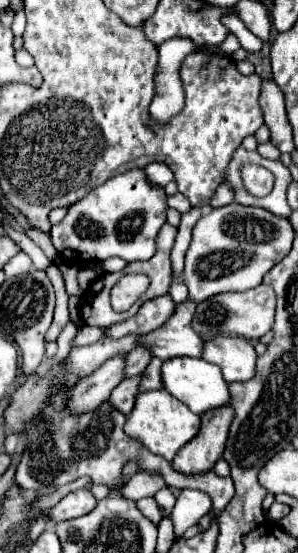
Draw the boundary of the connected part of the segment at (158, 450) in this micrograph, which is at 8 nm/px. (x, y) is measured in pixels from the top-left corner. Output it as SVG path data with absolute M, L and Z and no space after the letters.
M150 390L150 392L138 394L134 410L128 414L128 420L124 426L124 430L130 438L140 442L152 454L164 456L170 462L176 456L176 452L188 440L192 440L196 436L198 428L200 428L200 416L190 412L190 408L186 408L186 404L182 404L180 400L170 396L166 390Z

